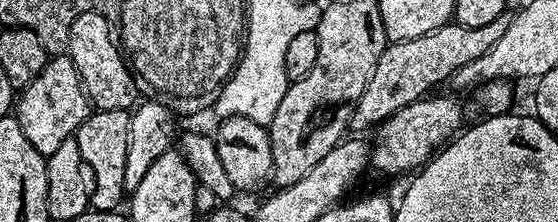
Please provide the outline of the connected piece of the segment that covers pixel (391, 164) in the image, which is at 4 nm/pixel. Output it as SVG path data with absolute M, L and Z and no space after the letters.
M426 96L418 102L407 104L396 110L390 118L386 118L376 127L374 138L371 138L371 162L381 174L405 174L408 170L420 171L421 167L434 157L462 129L461 121L465 118L465 110L453 98L433 98Z

